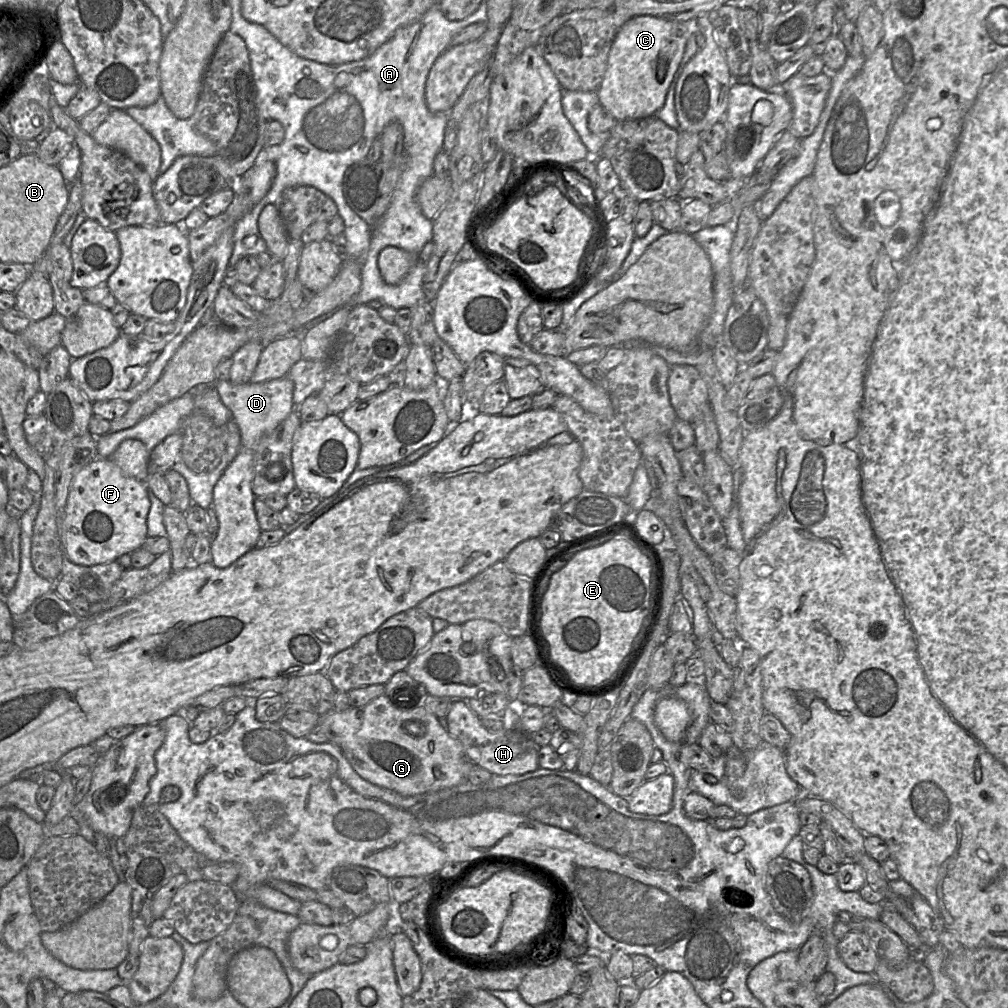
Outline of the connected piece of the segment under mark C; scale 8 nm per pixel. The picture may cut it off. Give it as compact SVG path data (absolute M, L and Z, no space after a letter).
M641 15L630 18L617 32L609 52L603 81L597 91L599 104L617 121L654 116L664 105L669 86L681 63L691 32L683 22Z

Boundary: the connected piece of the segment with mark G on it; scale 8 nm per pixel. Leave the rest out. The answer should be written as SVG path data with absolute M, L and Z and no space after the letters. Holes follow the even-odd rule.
M385 693L363 707L349 707L344 711L330 711L321 716L320 725L325 725L331 733L331 743L340 748L352 768L366 781L409 797L435 792L457 786L468 778L469 762L459 740L451 736L439 723L438 718L427 708L422 699L411 697L407 706L397 706ZM414 722L422 727L420 734L410 733L405 724Z

